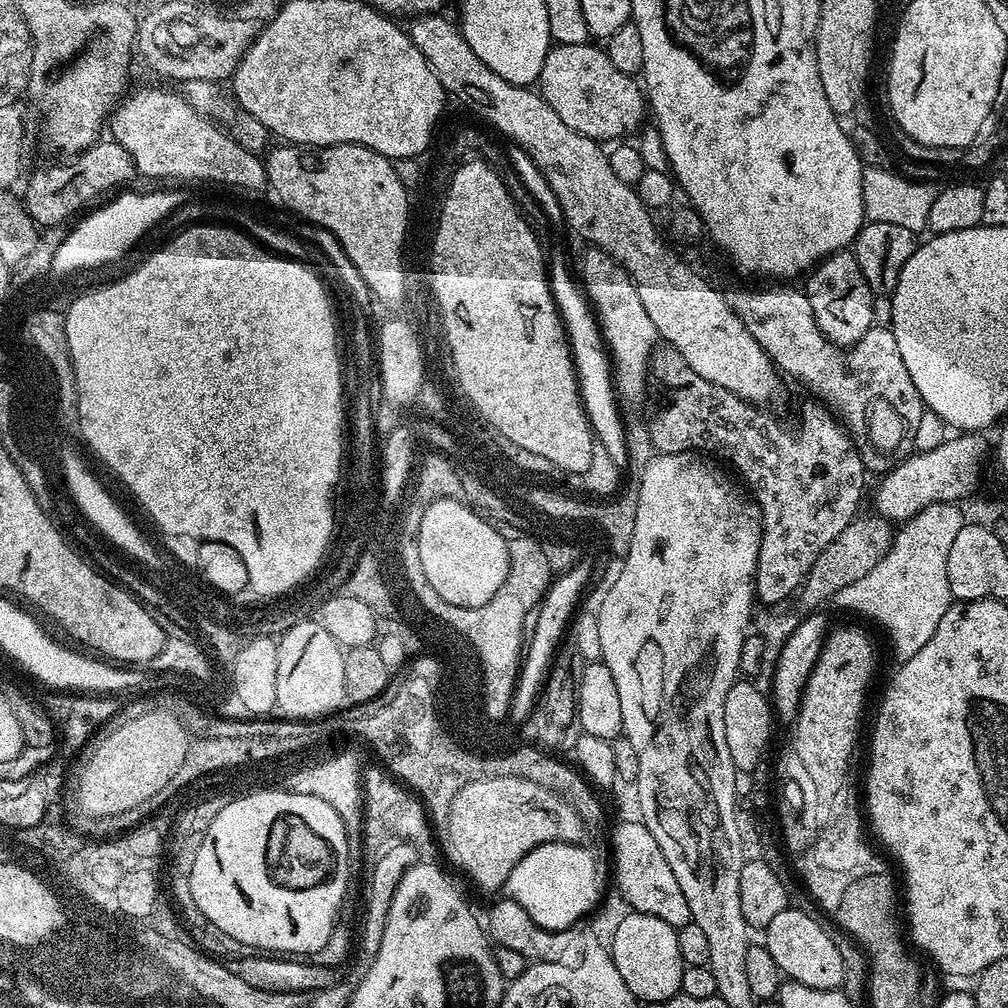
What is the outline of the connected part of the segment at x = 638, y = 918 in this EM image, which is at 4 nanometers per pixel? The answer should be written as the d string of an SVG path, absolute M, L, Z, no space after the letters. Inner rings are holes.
M629 911L627 915L617 922L612 932L612 961L637 1000L649 1000L649 1005L654 1006L680 992L686 965L682 962L682 954L678 954L676 929L662 922L662 918L654 918L650 914Z

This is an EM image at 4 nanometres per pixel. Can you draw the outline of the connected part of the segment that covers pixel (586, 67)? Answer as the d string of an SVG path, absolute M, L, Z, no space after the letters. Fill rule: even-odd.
M556 44L549 48L538 91L570 130L578 130L578 134L597 142L616 142L634 131L644 116L646 120L646 96L641 85L616 69L607 51L595 48L594 44Z

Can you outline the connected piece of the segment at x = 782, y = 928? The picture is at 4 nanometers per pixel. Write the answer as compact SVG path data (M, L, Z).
M784 908L762 932L762 943L770 950L770 958L778 962L781 973L789 981L810 986L814 990L839 989L843 982L843 962L837 941L819 924L817 917L801 910Z

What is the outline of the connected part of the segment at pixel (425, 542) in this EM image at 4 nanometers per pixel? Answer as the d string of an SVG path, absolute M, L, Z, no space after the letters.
M436 499L425 510L418 535L418 558L422 558L423 569L434 590L446 602L454 606L482 606L498 594L498 586L506 582L508 573L508 540L495 532L493 525L485 520L479 511L471 512L467 503L459 500Z

